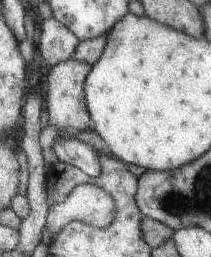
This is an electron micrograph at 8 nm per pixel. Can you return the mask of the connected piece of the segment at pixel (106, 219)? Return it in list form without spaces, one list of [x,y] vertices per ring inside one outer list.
[[[78,185],[62,203],[49,207],[48,231],[55,237],[70,223],[77,220],[96,228],[106,228],[114,221],[114,199],[100,187]]]

